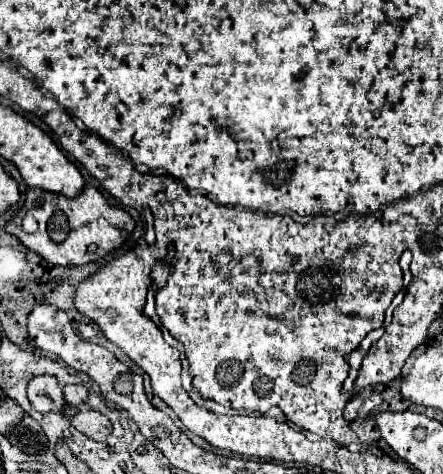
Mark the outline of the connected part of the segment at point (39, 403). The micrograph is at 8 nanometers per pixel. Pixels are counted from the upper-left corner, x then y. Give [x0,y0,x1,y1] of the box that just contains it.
[27,375,65,413]

